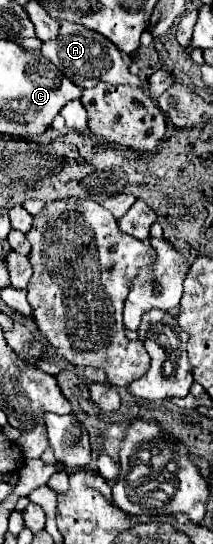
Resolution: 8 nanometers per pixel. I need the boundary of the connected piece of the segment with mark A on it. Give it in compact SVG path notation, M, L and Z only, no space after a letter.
M59 22L59 36L41 46L41 54L49 58L63 76L67 76L79 88L93 88L99 82L107 84L133 84L133 76L127 70L123 54L105 36L95 30L87 30L81 24Z

